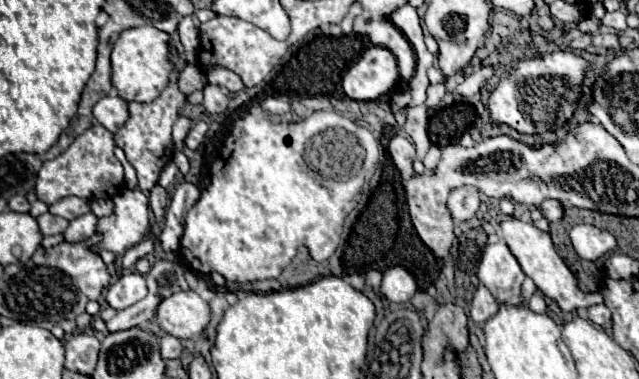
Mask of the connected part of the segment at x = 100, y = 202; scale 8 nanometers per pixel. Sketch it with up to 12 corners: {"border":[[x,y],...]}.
{"border":[[111,198],[91,202],[91,210],[98,217],[110,215],[114,208]]}

